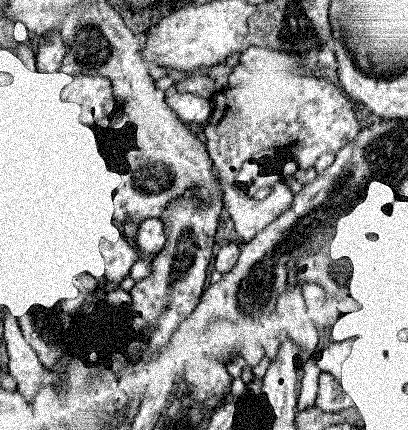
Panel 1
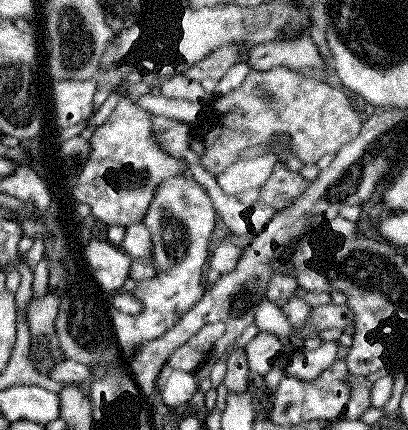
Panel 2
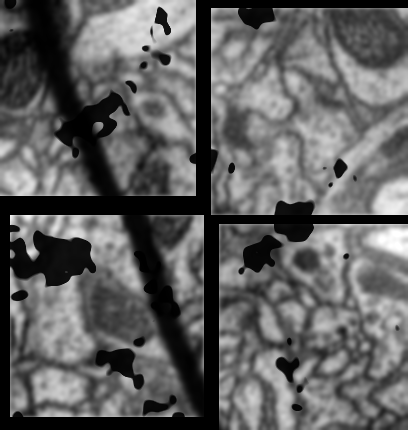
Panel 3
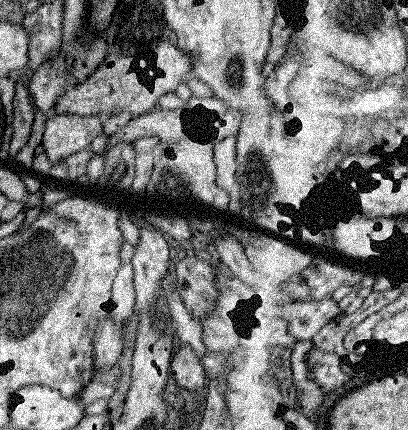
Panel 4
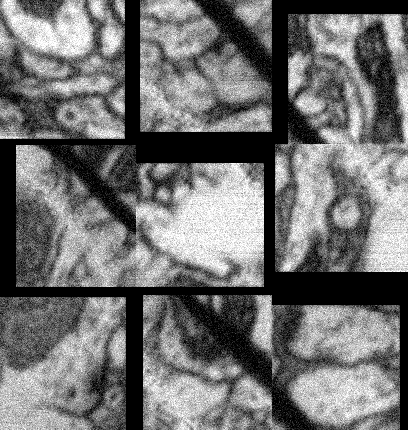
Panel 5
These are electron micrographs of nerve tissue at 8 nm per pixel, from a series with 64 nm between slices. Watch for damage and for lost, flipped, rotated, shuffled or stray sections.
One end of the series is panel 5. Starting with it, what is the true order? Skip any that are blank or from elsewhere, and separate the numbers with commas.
5, 4, 3, 2, 1

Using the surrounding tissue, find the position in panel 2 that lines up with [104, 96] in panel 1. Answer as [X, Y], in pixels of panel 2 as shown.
[88, 100]

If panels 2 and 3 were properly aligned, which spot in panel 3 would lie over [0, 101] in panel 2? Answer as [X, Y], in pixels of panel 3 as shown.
[0, 79]

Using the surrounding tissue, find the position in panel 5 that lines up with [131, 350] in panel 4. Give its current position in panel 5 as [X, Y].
[291, 206]

